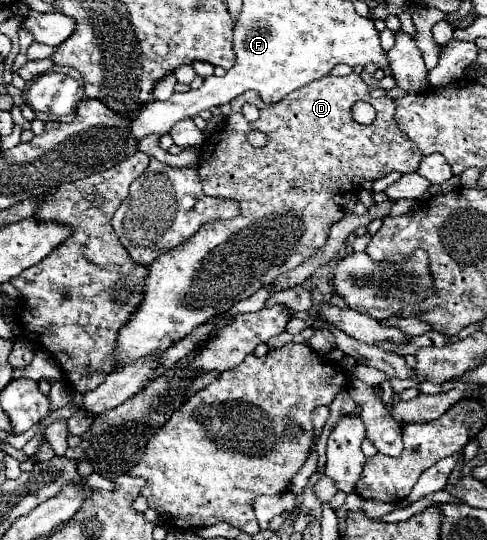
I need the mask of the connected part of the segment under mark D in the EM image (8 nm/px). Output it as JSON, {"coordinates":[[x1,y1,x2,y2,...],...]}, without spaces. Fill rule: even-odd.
{"coordinates":[[358,73,346,77,326,75,316,83,308,83,282,101,266,105,256,91,246,91,232,99,232,113,226,117,222,129,210,133,204,139,200,151,198,175,202,189,212,197,232,197,240,203,242,213,232,221,206,223,192,239,184,241,180,247,160,255,150,267,144,279,144,297,138,309,132,313,128,323,120,329,114,359,118,365,128,365,144,357,160,357,170,345,184,339,198,325,206,323,218,313,226,313,238,301,250,297,262,285,272,283,284,271,300,265,304,259,312,257,330,235,330,227,342,219,344,211,332,201,332,195,354,191,362,179,380,179,392,171,412,173,418,169,422,159,420,149,408,139,394,121,394,101,390,97,374,99,370,97,368,85,360,79],[356,101,372,103,376,109,376,119,370,125,360,125,352,117,352,105],[252,103,260,109,258,121,250,123,242,117,240,107],[250,131,262,131,268,137,264,147,254,147,248,143],[292,187,300,187,300,193,292,193]]}

